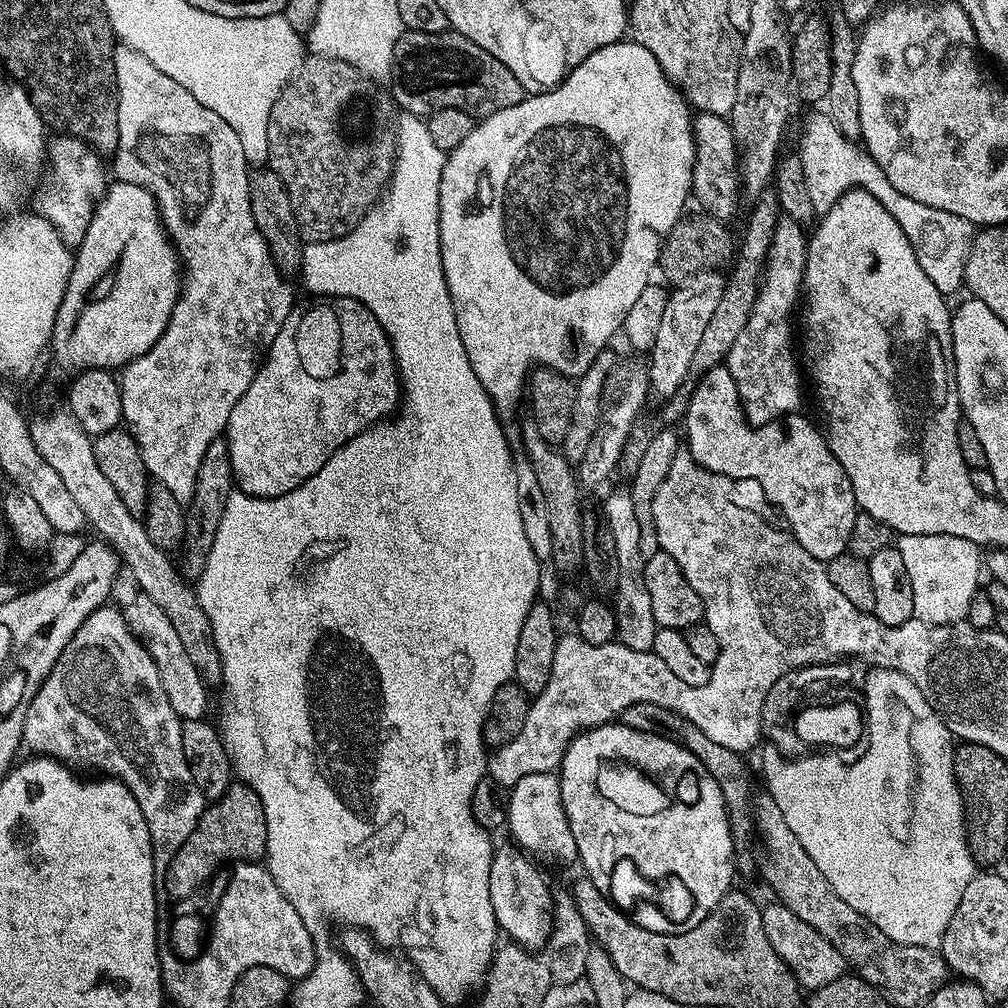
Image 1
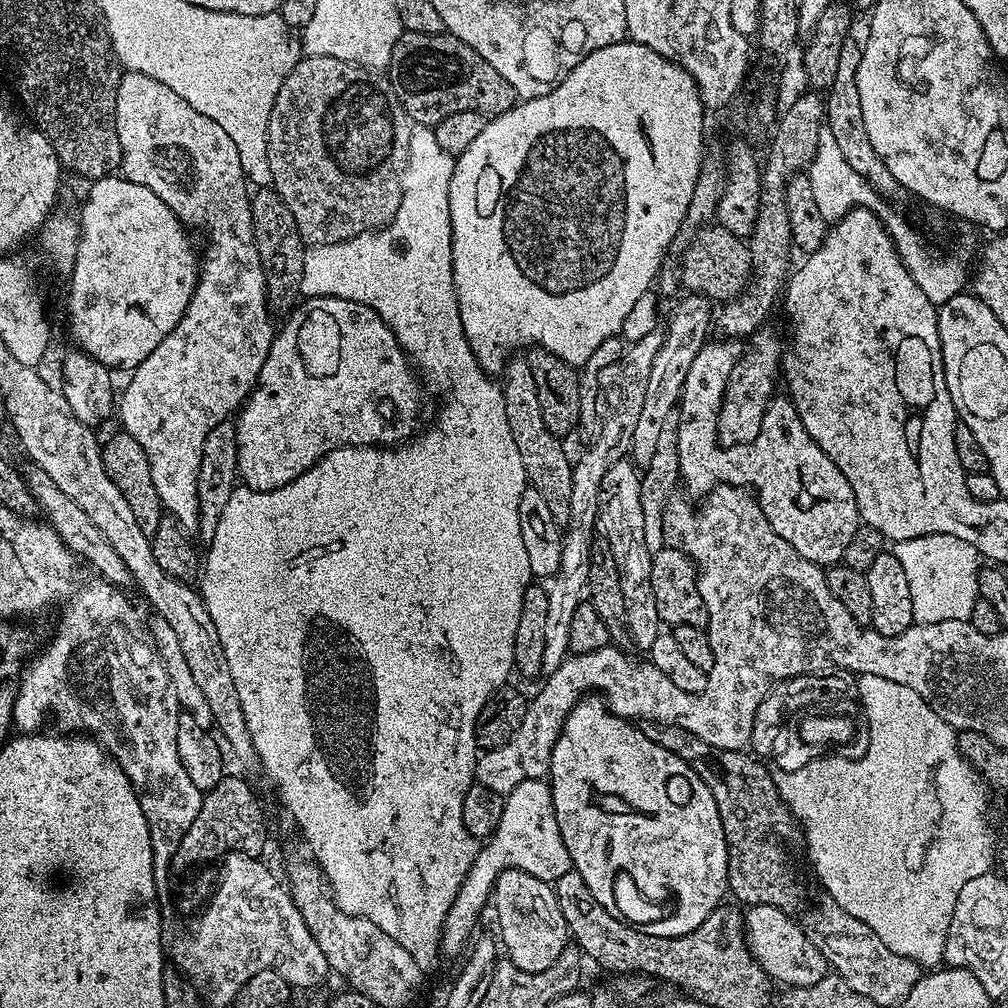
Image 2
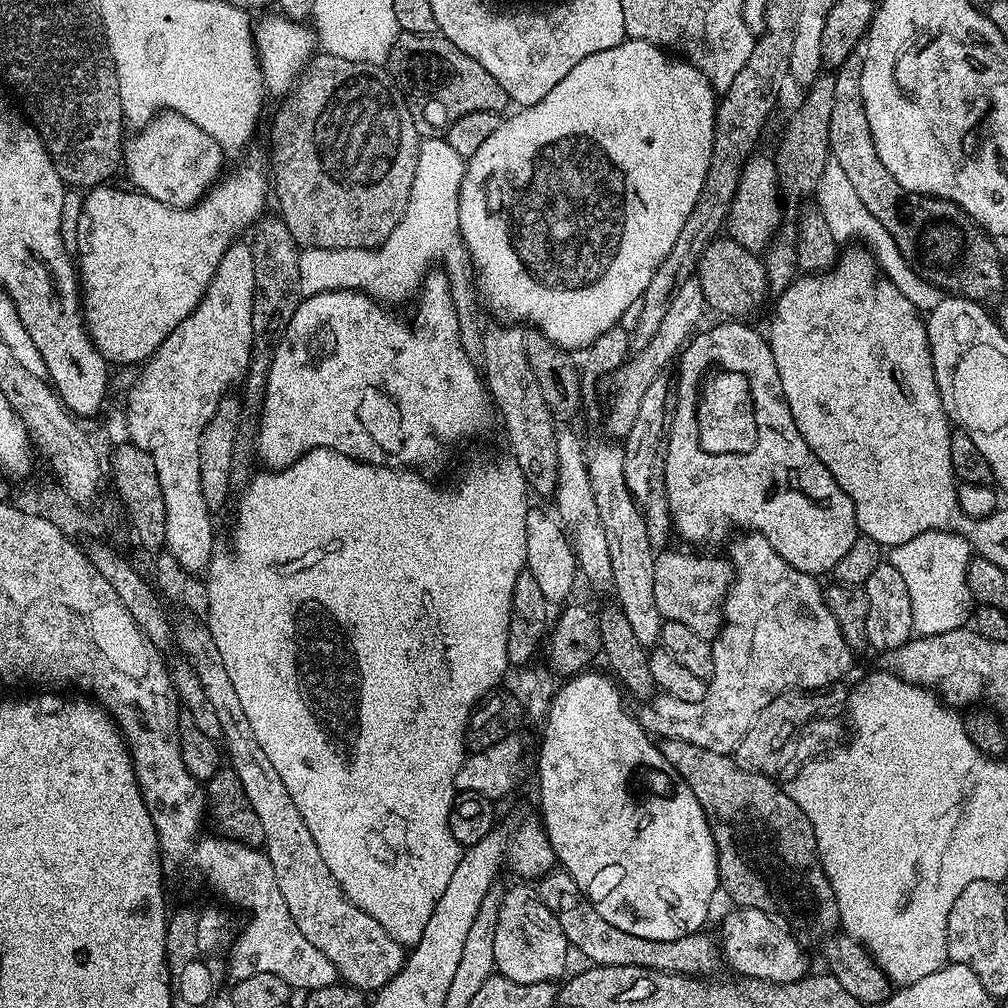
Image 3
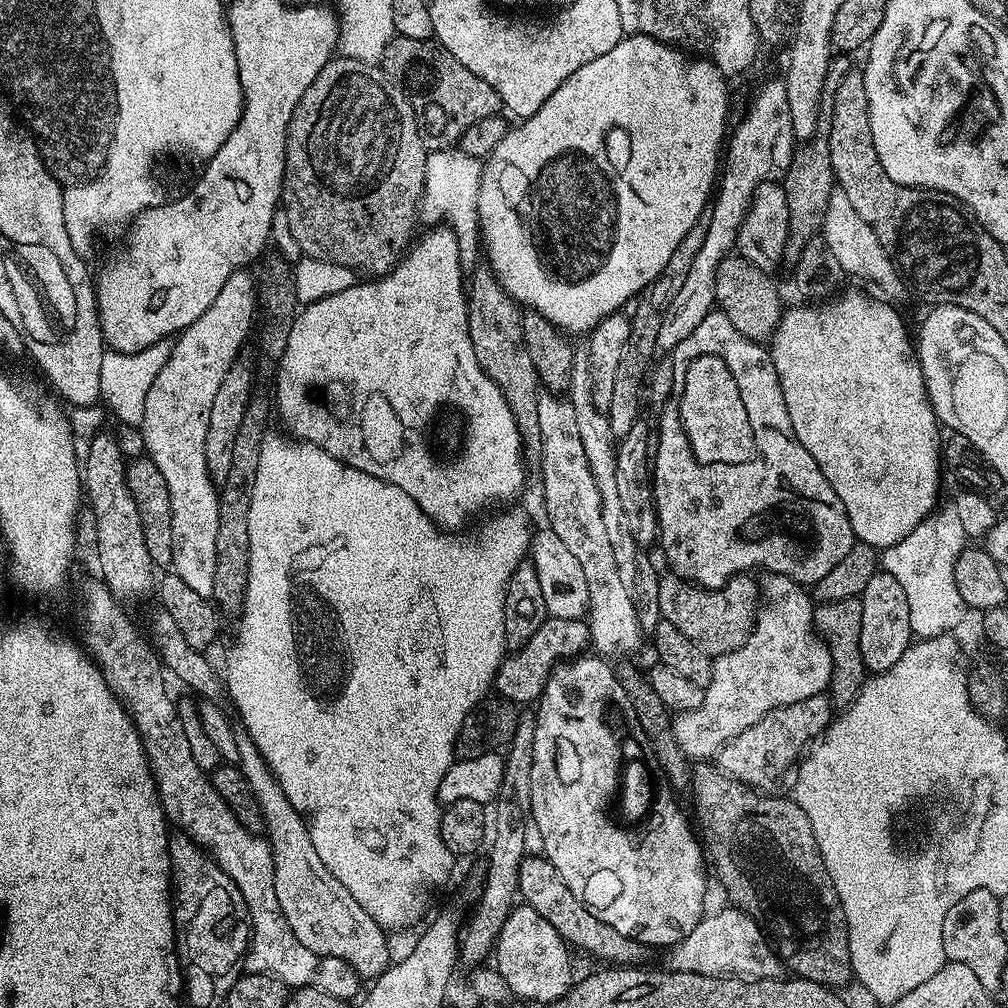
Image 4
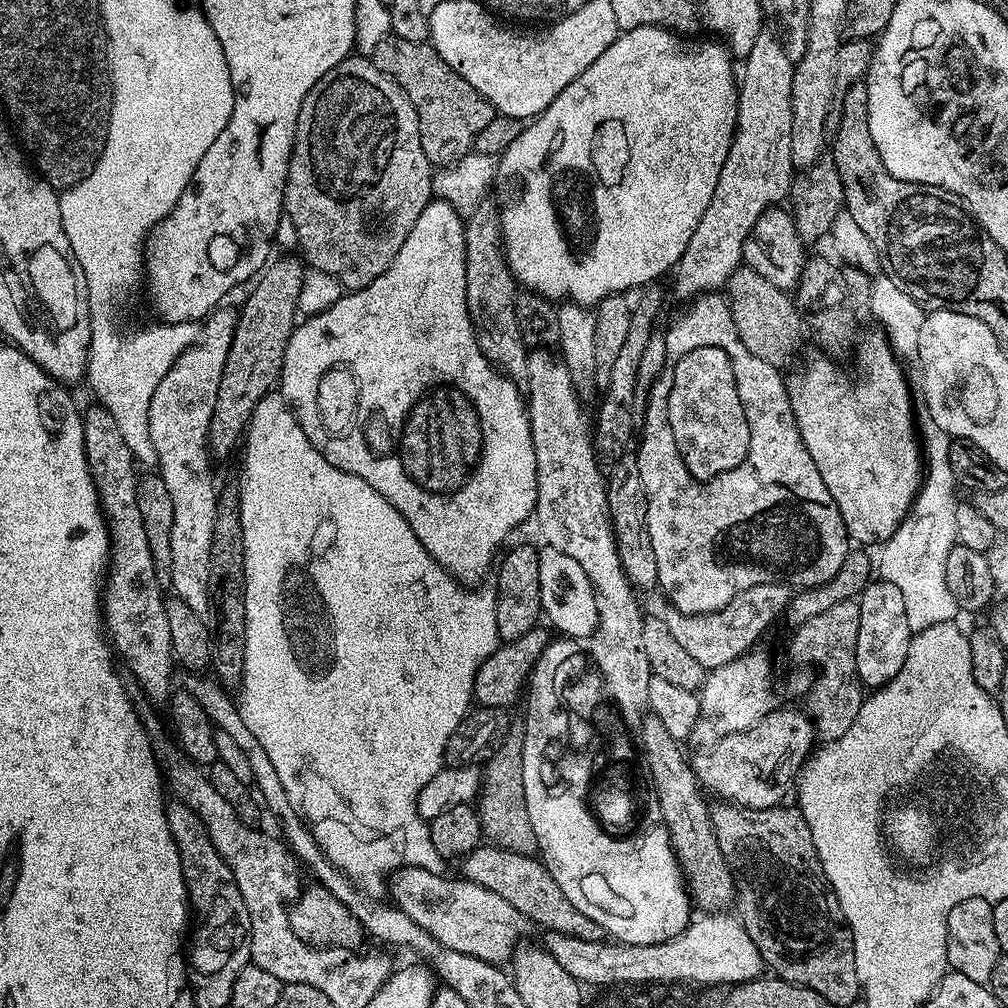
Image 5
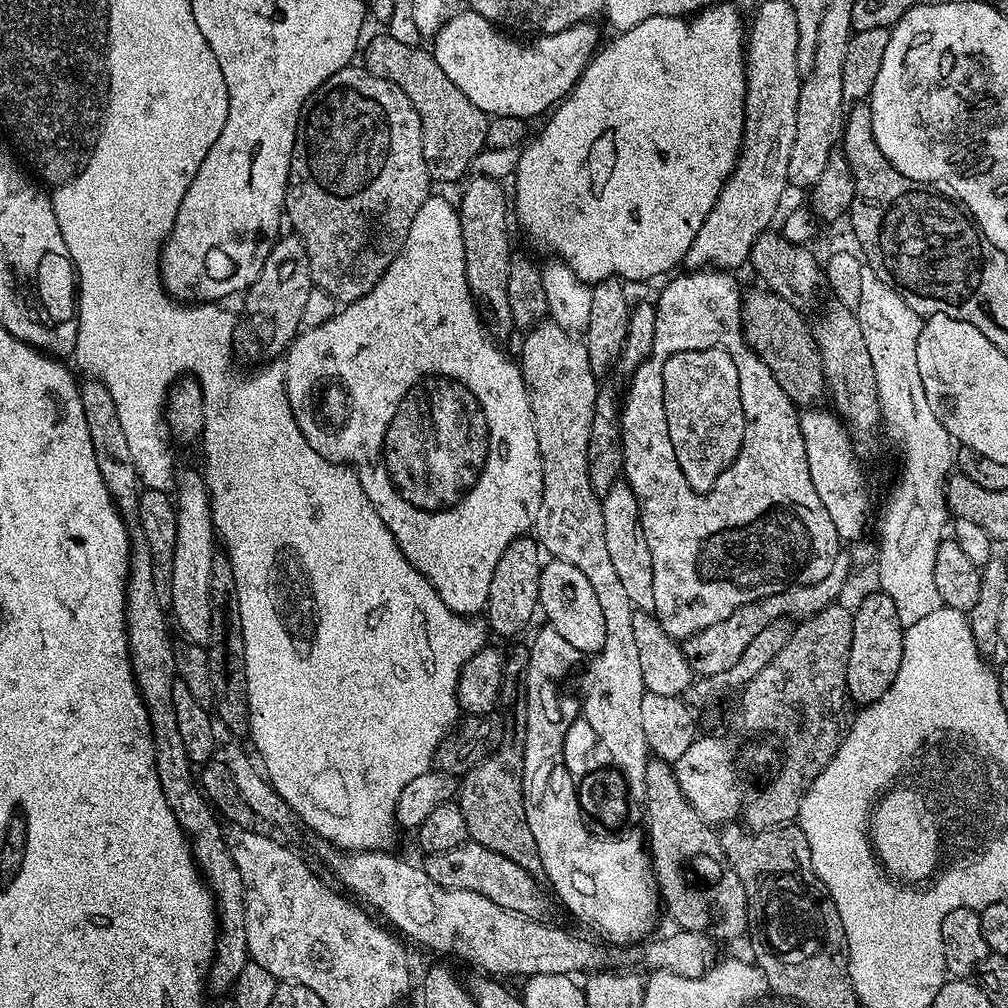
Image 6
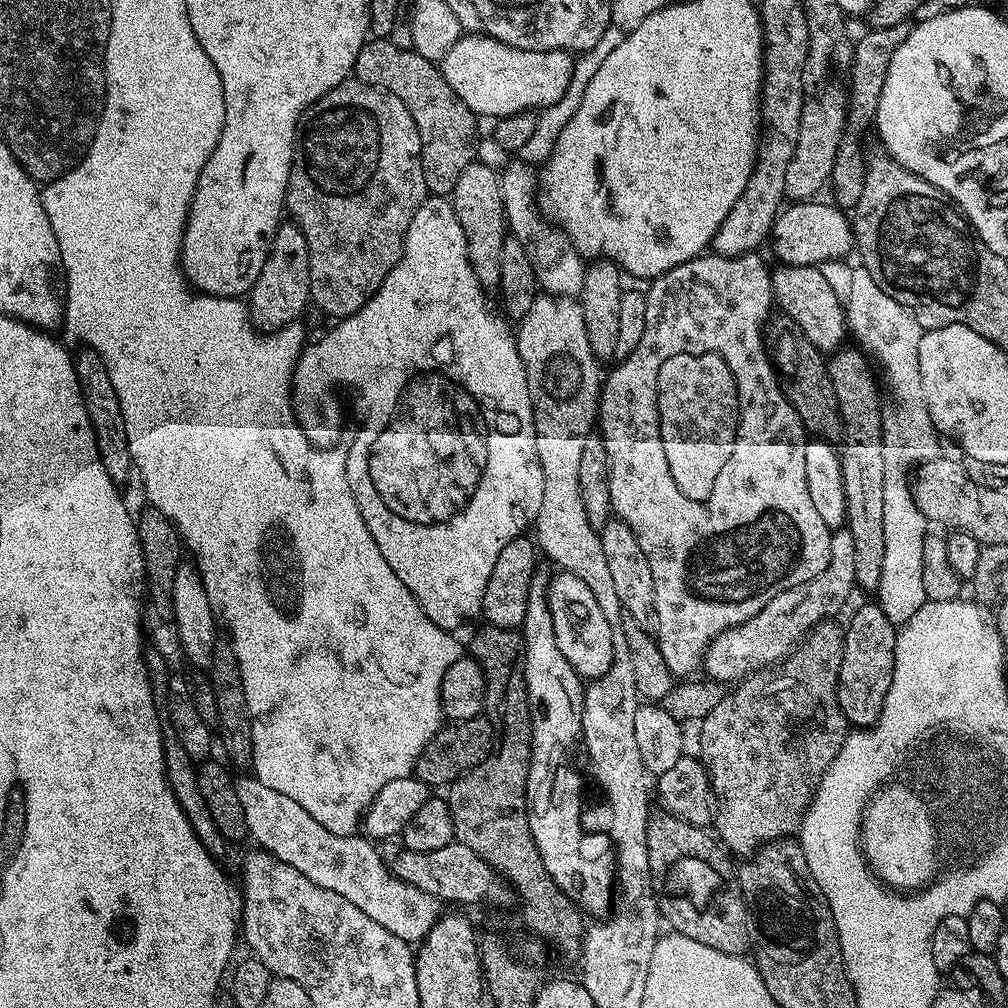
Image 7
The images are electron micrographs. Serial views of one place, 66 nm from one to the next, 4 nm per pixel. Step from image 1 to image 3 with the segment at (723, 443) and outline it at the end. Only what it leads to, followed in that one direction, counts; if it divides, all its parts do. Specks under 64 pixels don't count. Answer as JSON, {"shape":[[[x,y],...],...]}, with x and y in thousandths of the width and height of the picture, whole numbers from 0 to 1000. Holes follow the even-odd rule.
{"shape":[[[722,315],[718,321],[710,321],[707,325],[702,325],[699,329],[691,328],[689,332],[679,342],[673,353],[673,361],[675,357],[675,378],[669,381],[669,406],[665,411],[665,420],[661,426],[661,439],[657,449],[657,483],[663,492],[664,510],[667,511],[670,531],[673,533],[680,532],[683,536],[706,536],[709,532],[714,532],[721,526],[725,520],[739,520],[739,525],[753,528],[754,531],[760,533],[764,538],[764,542],[768,542],[768,546],[772,550],[776,550],[776,554],[780,554],[780,558],[784,558],[784,562],[788,562],[792,565],[796,565],[800,569],[813,573],[816,567],[824,568],[832,555],[843,546],[843,542],[847,541],[851,531],[849,522],[849,511],[847,510],[847,498],[843,498],[843,494],[839,490],[839,486],[835,486],[835,482],[831,482],[831,478],[823,470],[823,466],[819,466],[819,462],[815,462],[815,458],[812,458],[812,454],[808,450],[808,446],[804,446],[804,442],[800,442],[800,435],[796,435],[796,431],[792,431],[792,423],[788,423],[788,415],[784,411],[784,403],[778,394],[776,387],[776,375],[772,375],[772,363],[768,363],[768,351],[764,347],[759,330],[757,328],[749,329],[746,325],[741,325],[741,320],[731,319],[729,316]],[[705,361],[711,361],[711,366],[717,367],[719,370],[731,369],[736,371],[742,379],[742,391],[746,395],[746,406],[748,407],[748,415],[750,416],[750,441],[748,446],[744,446],[740,450],[704,450],[694,440],[694,428],[690,422],[690,411],[692,408],[692,386],[695,384],[696,376],[694,372],[701,367]]]}

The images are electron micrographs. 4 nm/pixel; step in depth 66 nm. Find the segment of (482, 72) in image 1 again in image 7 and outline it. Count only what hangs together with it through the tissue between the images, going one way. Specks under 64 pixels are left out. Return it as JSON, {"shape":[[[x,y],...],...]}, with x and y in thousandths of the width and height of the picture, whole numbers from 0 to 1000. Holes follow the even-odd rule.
{"shape":[[[387,38],[362,39],[359,50],[355,50],[351,75],[361,83],[399,97],[415,125],[417,156],[425,189],[430,194],[444,194],[450,188],[450,181],[454,181],[454,173],[473,158],[472,112],[446,89],[446,81],[442,81],[439,71],[430,61],[409,48],[395,46]]]}

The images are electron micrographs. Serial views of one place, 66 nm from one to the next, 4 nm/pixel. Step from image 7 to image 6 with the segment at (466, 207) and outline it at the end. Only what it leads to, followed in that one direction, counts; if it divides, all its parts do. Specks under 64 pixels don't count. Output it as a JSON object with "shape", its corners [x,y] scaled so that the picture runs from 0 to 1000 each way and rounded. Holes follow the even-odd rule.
{"shape":[[[475,173],[469,176],[468,180],[465,178],[459,184],[460,191],[454,197],[462,280],[472,309],[476,311],[477,321],[489,334],[500,333],[510,325],[506,296],[502,292],[502,280],[506,280],[506,258],[510,253],[508,242],[504,239],[506,198],[500,195],[500,187],[496,184],[499,182],[493,176]]]}

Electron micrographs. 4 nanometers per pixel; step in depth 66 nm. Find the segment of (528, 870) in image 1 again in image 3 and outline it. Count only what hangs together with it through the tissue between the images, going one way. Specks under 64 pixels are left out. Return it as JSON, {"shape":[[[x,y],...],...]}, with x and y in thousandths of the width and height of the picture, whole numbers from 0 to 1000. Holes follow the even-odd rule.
{"shape":[[[512,876],[516,877],[510,878],[508,882],[505,880],[501,884],[500,894],[494,903],[494,915],[490,927],[492,964],[510,974],[518,974],[519,976],[542,976],[555,973],[561,967],[560,959],[563,956],[563,944],[565,945],[562,927],[558,927],[558,919],[554,915],[554,911],[542,899],[542,895],[536,890],[535,884],[531,880],[523,881],[520,878],[523,876]]]}

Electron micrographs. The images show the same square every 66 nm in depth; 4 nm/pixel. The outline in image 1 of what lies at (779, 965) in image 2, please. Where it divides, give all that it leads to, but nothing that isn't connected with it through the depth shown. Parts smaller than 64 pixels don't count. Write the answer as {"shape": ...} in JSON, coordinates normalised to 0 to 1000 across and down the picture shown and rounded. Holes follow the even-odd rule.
{"shape":[[[773,895],[765,896],[758,897],[756,901],[760,930],[763,931],[764,938],[774,948],[776,955],[785,962],[795,981],[809,982],[838,967],[837,948],[819,930],[790,910],[780,898]]]}

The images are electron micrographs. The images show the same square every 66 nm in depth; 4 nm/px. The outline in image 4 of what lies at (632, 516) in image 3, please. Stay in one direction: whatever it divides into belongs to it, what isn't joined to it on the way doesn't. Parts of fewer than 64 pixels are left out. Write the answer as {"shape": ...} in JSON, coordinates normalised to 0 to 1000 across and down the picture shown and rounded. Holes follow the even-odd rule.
{"shape":[[[572,344],[567,350],[567,366],[565,367],[565,379],[562,386],[562,395],[569,403],[569,415],[573,422],[573,435],[577,435],[577,446],[581,446],[581,458],[585,458],[585,466],[589,470],[589,478],[593,478],[593,490],[597,494],[597,518],[601,522],[601,530],[604,532],[605,542],[609,546],[609,555],[613,557],[613,570],[617,572],[617,578],[621,581],[621,589],[625,589],[636,624],[650,624],[651,618],[657,612],[653,601],[653,585],[649,578],[649,571],[647,575],[647,560],[643,557],[642,550],[639,549],[642,547],[631,537],[629,530],[625,530],[621,520],[621,510],[617,510],[617,498],[613,495],[613,481],[611,481],[609,471],[609,466],[611,465],[611,440],[609,439],[609,433],[607,437],[608,418],[589,403],[582,344]]]}

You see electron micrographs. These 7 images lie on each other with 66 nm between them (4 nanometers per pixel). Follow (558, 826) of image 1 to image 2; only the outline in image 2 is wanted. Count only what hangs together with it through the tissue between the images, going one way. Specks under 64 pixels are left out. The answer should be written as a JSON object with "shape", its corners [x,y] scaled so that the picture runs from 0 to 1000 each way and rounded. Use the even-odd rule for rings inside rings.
{"shape":[[[543,773],[519,774],[510,780],[510,784],[502,787],[498,812],[481,837],[484,838],[481,841],[479,838],[473,844],[440,912],[440,921],[437,925],[437,944],[439,947],[452,948],[456,943],[461,943],[480,900],[485,900],[488,881],[496,865],[513,861],[530,871],[538,871],[538,875],[551,878],[558,867],[568,864],[565,843],[562,843],[562,835],[558,835],[558,823],[554,823],[548,780]]]}

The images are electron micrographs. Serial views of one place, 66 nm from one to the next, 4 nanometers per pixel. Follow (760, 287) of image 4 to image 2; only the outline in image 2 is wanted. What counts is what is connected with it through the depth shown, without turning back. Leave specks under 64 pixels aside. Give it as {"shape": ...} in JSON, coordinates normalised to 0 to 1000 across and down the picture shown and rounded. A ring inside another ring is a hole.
{"shape":[[[713,220],[702,222],[687,237],[679,250],[675,281],[684,291],[695,292],[703,299],[721,300],[741,287],[746,277],[746,253],[735,235],[724,232]]]}

